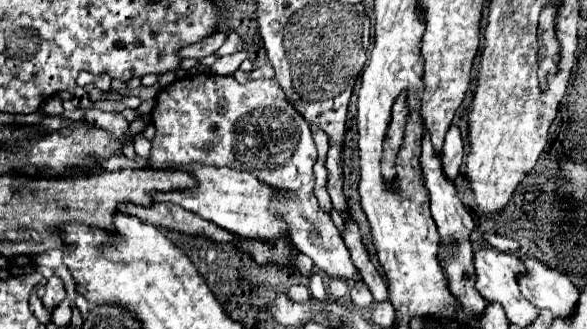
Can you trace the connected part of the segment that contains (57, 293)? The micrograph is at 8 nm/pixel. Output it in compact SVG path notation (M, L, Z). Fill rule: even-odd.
M51 277L45 285L45 295L43 295L43 307L47 311L53 311L61 301L65 299L65 289L63 289L63 283L59 277Z

